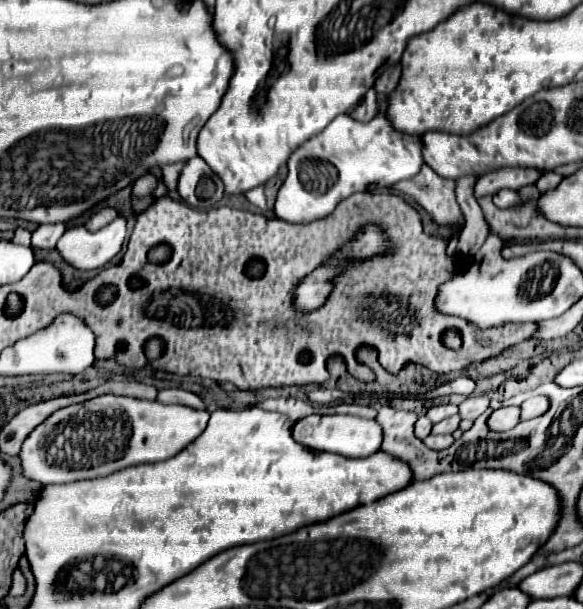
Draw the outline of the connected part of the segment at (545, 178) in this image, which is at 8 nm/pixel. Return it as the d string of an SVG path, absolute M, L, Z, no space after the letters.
M542 172L540 174L540 178L538 178L538 190L550 190L550 188L554 188L554 186L558 186L558 180L562 180L562 176L560 174L556 174L556 172Z

